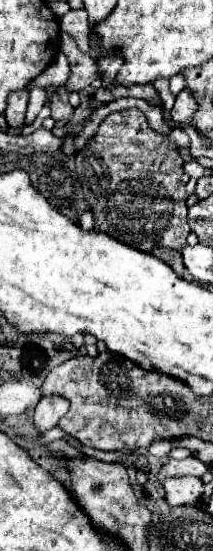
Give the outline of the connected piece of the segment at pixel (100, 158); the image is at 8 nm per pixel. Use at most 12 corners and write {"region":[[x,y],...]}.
{"region":[[139,109],[79,159],[95,229],[179,251],[189,175]]}

